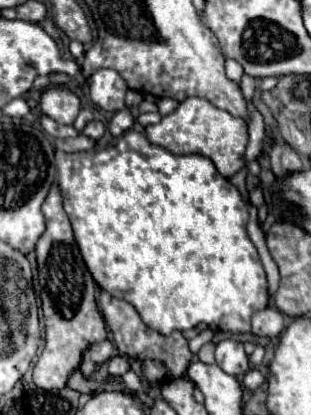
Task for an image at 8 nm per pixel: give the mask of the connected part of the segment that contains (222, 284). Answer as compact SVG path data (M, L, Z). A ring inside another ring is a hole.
M129 129L115 145L101 151L55 151L55 163L75 241L89 273L103 291L131 303L143 323L161 335L193 329L199 323L207 323L213 331L251 331L251 315L267 307L267 275L245 231L247 205L237 187L217 173L211 159L203 155L173 155L151 145L143 133Z

